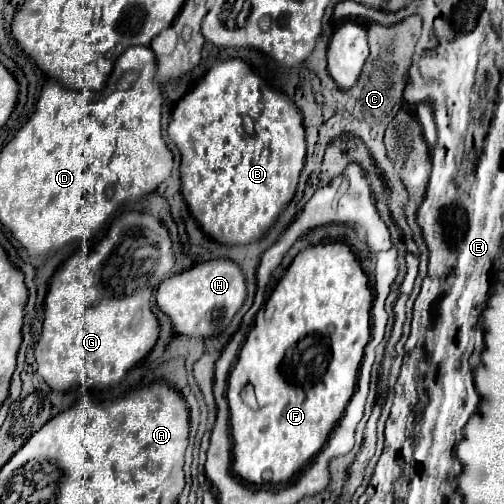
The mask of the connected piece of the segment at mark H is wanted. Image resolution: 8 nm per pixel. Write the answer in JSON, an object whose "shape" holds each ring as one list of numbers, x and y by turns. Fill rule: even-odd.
{"shape":[[209,260,165,278,157,290,157,306,171,318,177,334,207,338,223,332,245,302,245,274,233,260]]}

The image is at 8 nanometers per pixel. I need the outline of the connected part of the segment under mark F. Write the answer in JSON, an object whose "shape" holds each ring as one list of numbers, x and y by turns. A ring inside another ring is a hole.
{"shape":[[345,242,315,244,301,250,277,288,257,312,255,324,239,352,229,374,229,412,233,436,233,470,251,484,287,482,301,466,305,466,325,444,329,432,341,418,347,402,355,392,357,368,363,348,371,336,371,302,373,292,367,276],[243,382,253,382,261,410,253,412,239,400]]}

